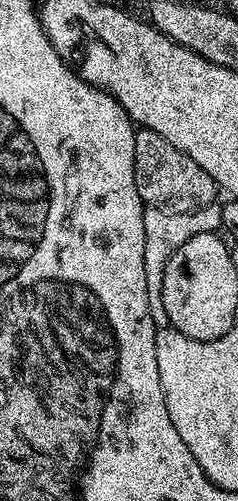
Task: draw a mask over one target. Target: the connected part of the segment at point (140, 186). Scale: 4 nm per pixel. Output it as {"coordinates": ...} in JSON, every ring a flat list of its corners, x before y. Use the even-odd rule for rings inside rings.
{"coordinates":[[144,127,135,132,135,187,142,201,150,209,162,209,168,213,195,211,218,200,217,184,183,151,171,147,163,135]]}

